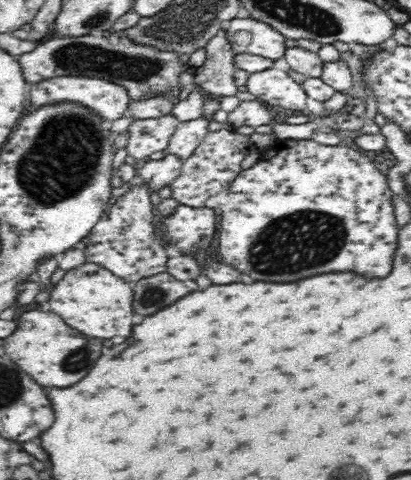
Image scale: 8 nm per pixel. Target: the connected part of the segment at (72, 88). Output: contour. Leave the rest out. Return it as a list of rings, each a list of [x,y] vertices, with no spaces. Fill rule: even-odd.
[[[56,77],[46,79],[32,85],[30,106],[33,111],[44,106],[60,105],[60,103],[76,103],[98,114],[102,120],[116,121],[127,115],[130,97],[127,90],[116,83],[104,79],[91,79],[90,77]]]

